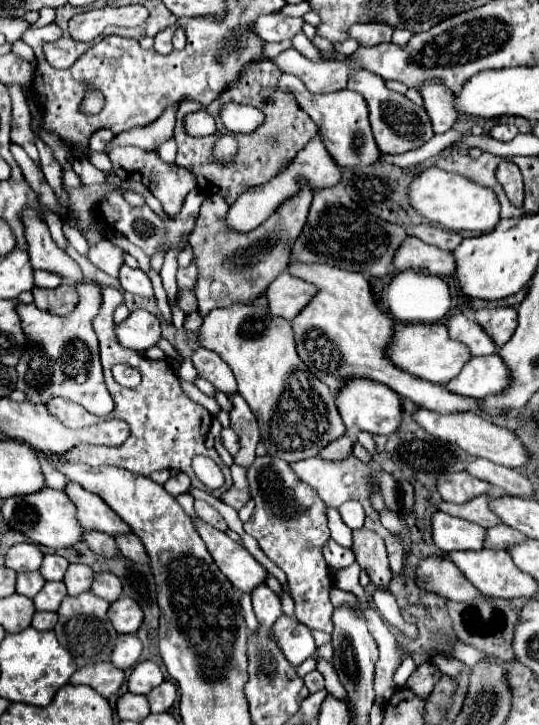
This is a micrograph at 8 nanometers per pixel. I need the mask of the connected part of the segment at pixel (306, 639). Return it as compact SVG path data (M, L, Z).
M281 614L281 618L271 628L271 634L275 636L283 654L293 666L299 666L303 660L315 654L311 630L299 624L299 620L293 616Z

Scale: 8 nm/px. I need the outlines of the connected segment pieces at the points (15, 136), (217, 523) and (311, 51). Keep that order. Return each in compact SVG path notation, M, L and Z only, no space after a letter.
M11 84L9 86L9 94L13 100L13 116L11 116L11 140L21 144L25 148L25 152L31 156L31 160L39 166L39 152L37 146L33 144L33 132L29 126L31 120L31 112L27 106L27 100L23 96L23 88L19 84Z
M195 500L194 509L197 512L197 516L201 518L201 520L205 520L207 524L211 524L211 526L215 526L217 530L227 530L227 524L225 524L225 520L223 520L223 516L213 508L213 506L209 506L207 502L203 502L203 500Z
M297 32L297 34L291 38L291 42L293 42L293 48L299 50L305 58L309 58L309 60L313 60L313 62L321 62L321 60L323 60L323 58L317 56L319 50L311 44L311 40L309 40L303 32Z

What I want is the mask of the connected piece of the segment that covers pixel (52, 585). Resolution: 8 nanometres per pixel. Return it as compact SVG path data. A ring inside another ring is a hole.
M47 582L45 588L33 598L37 610L47 610L47 612L57 612L61 600L67 596L65 584L63 582Z

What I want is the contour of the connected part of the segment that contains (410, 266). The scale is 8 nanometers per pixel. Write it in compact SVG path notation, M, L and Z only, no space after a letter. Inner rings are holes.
M407 236L401 248L397 248L393 266L397 270L415 270L435 276L451 276L455 272L453 268L455 262L451 252L423 244L421 240L415 240L415 236Z

